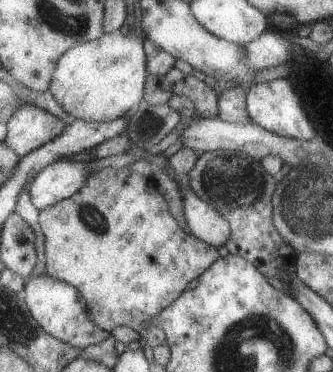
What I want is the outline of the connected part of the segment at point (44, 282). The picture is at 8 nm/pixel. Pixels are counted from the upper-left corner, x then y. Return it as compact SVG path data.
M47 274L42 276L30 275L26 280L23 297L42 330L69 346L78 346L81 349L98 344L103 340L111 340L111 332L102 330L92 321L86 301L77 288Z

